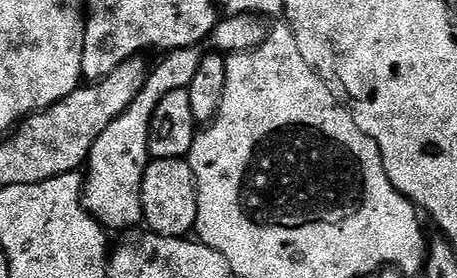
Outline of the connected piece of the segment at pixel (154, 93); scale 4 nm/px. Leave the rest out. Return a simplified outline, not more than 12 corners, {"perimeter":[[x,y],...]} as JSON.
{"perimeter":[[198,48],[172,49],[105,127],[83,203],[104,229],[143,221],[153,111],[193,83]]}

